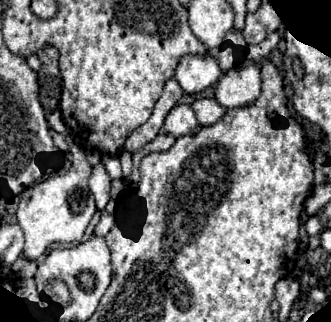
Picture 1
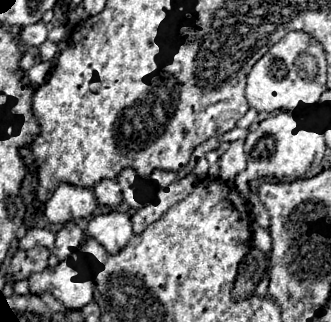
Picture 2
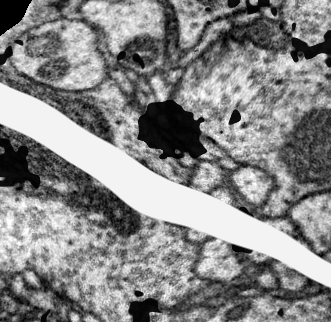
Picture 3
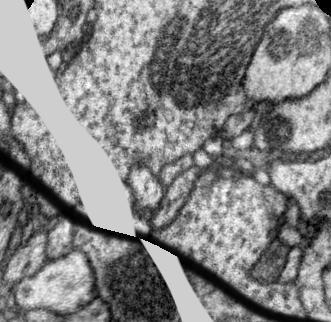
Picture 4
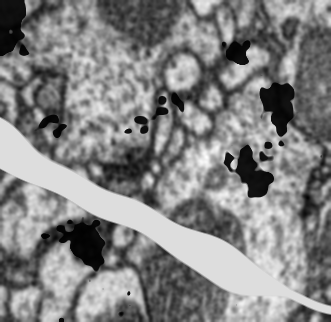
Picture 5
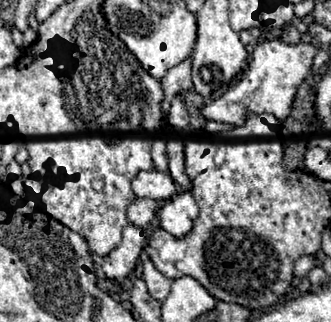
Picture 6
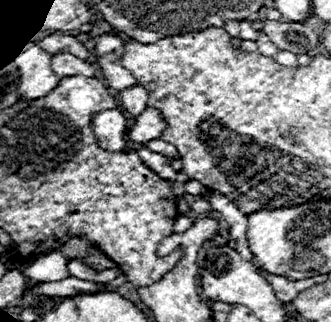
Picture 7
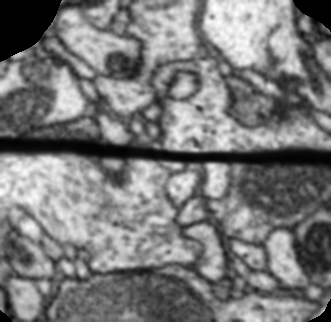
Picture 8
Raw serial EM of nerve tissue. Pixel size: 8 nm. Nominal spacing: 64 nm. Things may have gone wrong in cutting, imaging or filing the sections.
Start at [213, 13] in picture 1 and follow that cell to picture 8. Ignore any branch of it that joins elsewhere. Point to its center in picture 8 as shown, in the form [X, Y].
[284, 263]

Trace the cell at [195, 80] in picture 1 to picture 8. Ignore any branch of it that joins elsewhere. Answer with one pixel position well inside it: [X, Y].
[217, 179]

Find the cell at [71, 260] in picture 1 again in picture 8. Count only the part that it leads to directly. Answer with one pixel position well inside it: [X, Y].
[35, 94]

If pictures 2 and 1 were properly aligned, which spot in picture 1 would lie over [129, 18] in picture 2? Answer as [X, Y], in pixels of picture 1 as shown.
[244, 286]

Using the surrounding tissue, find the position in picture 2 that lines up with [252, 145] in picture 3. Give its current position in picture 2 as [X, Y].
[153, 245]

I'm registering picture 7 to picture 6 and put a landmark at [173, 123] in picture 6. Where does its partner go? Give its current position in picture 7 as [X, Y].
[205, 202]

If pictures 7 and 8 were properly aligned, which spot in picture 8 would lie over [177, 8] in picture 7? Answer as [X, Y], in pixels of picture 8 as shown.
[133, 297]

